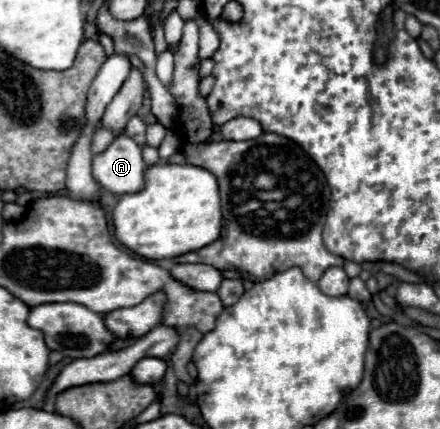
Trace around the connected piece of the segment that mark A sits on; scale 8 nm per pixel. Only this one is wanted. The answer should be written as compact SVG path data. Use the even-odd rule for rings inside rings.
M120 134L114 142L92 160L96 182L112 194L134 194L144 190L146 164L142 148L128 136Z

